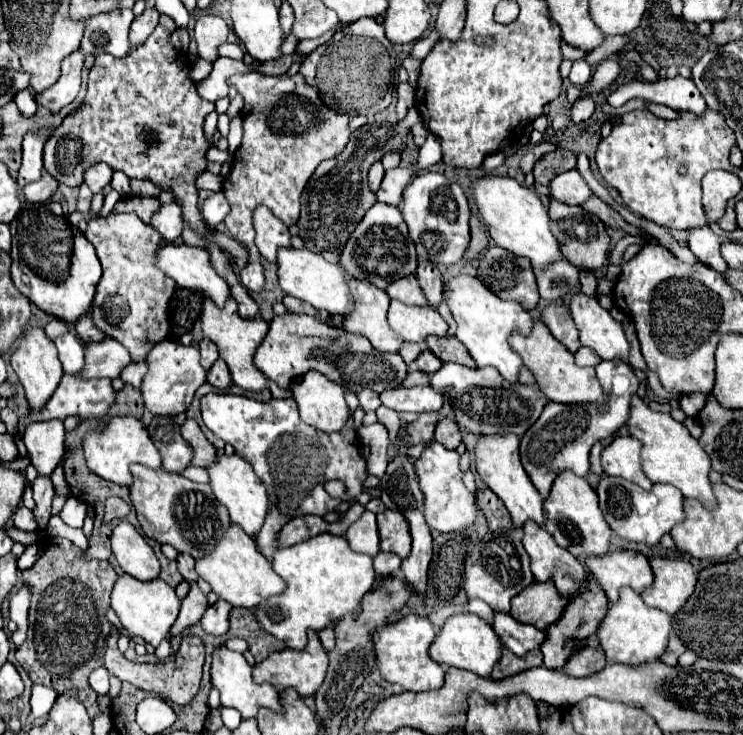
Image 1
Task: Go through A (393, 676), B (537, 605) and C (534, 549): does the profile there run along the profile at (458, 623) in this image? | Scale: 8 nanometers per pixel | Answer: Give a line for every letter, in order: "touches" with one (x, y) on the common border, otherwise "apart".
A: touches (431, 656)
B: apart
C: apart

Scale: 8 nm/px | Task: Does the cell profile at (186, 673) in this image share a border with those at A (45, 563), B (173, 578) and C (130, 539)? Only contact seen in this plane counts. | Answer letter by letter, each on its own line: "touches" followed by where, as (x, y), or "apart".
A: touches (106, 647)
B: apart
C: apart

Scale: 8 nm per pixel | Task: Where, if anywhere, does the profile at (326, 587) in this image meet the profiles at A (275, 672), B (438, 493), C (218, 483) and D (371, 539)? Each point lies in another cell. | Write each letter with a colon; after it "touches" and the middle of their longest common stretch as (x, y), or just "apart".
A: touches (306, 641)
B: apart
C: apart
D: touches (356, 550)

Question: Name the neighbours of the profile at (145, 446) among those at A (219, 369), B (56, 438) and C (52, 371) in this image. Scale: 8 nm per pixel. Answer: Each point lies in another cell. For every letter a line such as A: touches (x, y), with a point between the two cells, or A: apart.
A: apart
B: apart
C: apart

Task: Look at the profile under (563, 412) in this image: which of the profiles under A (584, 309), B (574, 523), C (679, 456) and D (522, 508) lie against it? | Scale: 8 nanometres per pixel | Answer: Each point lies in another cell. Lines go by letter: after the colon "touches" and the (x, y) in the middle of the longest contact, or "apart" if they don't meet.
A: touches (615, 359)
B: touches (558, 476)
C: touches (630, 408)
D: touches (526, 472)

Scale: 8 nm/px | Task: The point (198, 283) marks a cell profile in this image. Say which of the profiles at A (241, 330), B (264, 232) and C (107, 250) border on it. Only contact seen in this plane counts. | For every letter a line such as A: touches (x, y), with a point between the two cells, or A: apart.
A: touches (216, 304)
B: apart
C: touches (161, 269)

